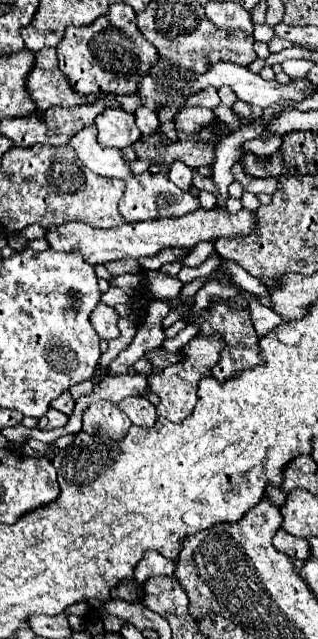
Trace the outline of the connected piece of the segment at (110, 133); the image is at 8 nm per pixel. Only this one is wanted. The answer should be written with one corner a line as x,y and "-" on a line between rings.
106,109
98,115
98,143
102,147
124,149
132,145
140,137
140,129
136,127
134,113
126,113
124,109

